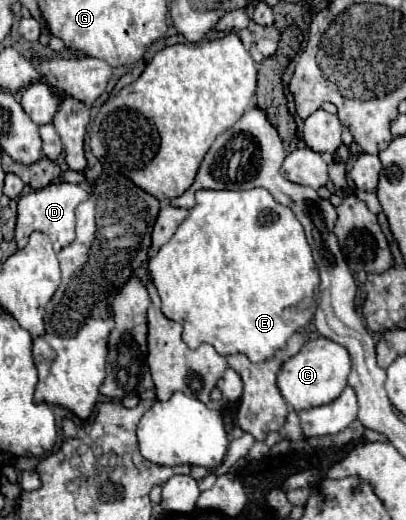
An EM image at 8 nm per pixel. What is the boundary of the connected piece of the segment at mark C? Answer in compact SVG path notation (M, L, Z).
M317 337L307 341L297 355L283 363L281 371L277 373L277 387L287 401L289 407L295 411L325 405L341 395L347 385L347 375L351 371L351 359L343 345L329 341L327 337Z

